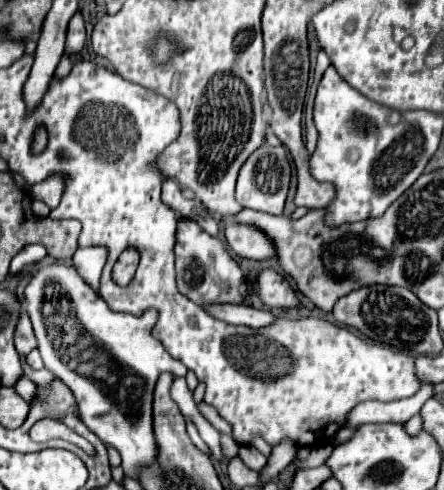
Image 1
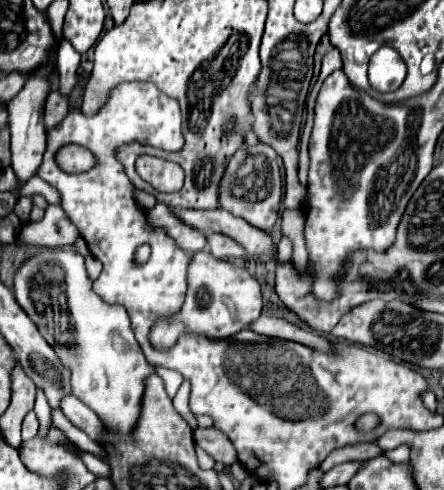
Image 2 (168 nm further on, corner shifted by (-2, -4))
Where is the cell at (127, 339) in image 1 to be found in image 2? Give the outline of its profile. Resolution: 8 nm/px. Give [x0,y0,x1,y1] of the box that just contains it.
[14,248,156,436]

